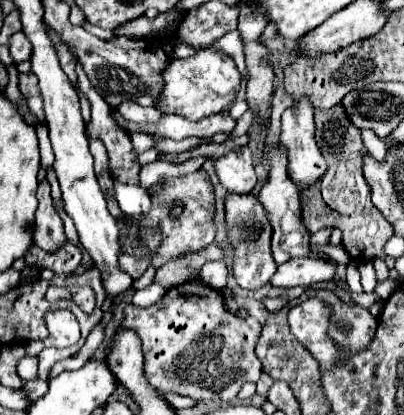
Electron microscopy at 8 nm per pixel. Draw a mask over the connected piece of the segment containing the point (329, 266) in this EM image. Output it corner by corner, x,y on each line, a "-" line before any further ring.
312,256
306,258
290,258
282,266
278,266
276,274
270,278
274,288
294,288
294,286
310,286
314,282
332,280
336,272
334,262
324,262

